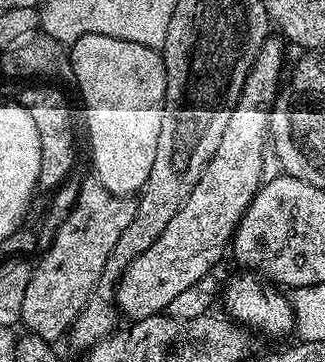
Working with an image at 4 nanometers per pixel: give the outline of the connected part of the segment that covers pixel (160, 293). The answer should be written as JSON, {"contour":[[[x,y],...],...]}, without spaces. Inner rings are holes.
{"contour":[[[267,37],[245,79],[240,98],[232,110],[232,118],[228,118],[224,138],[220,138],[216,154],[212,154],[206,164],[206,173],[200,182],[196,182],[184,206],[176,210],[164,234],[160,234],[160,238],[156,238],[156,242],[152,242],[152,246],[148,246],[148,250],[144,250],[144,254],[137,256],[124,270],[116,289],[116,303],[119,313],[125,319],[127,316],[127,321],[165,313],[170,304],[184,294],[184,290],[211,275],[222,255],[225,252],[227,255],[238,223],[264,183],[262,171],[266,168],[266,152],[268,156],[268,141],[271,139],[272,109],[281,85],[284,46],[286,44],[281,37]]]}

